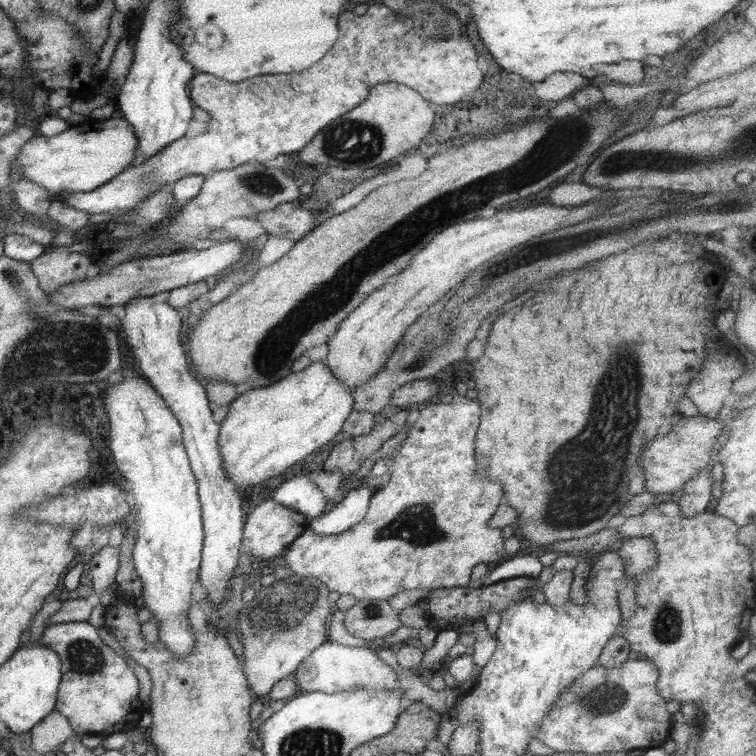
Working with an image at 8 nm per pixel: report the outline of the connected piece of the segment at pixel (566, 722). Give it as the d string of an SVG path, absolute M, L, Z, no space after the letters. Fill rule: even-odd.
M628 659L622 668L590 668L562 691L546 717L540 719L537 739L555 752L587 755L664 746L670 739L674 718L656 688L658 675L652 662L639 659Z

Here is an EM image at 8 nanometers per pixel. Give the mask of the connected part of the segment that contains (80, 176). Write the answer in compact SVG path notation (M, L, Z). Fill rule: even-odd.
M108 119L102 122L92 122L83 129L68 128L66 131L57 134L54 137L46 137L36 133L36 136L28 140L21 148L13 162L18 162L20 166L20 176L24 180L30 180L34 184L39 184L46 188L52 197L62 195L62 192L92 192L96 188L100 188L102 184L110 182L117 174L120 174L126 168L136 162L137 139L134 134L134 128L130 126L130 122L124 119Z

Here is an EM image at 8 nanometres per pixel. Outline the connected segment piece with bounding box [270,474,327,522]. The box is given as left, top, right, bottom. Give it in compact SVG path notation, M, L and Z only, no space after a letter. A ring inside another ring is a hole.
M300 474L284 481L270 499L285 508L295 510L307 522L321 516L327 505L324 494L310 481L308 474Z

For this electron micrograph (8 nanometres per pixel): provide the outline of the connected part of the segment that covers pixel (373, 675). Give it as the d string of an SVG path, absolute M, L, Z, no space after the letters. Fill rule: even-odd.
M328 641L315 648L301 663L294 672L299 693L312 691L334 694L364 687L366 689L396 689L403 684L401 670L395 670L390 666L390 661L380 658L375 648L353 647Z

